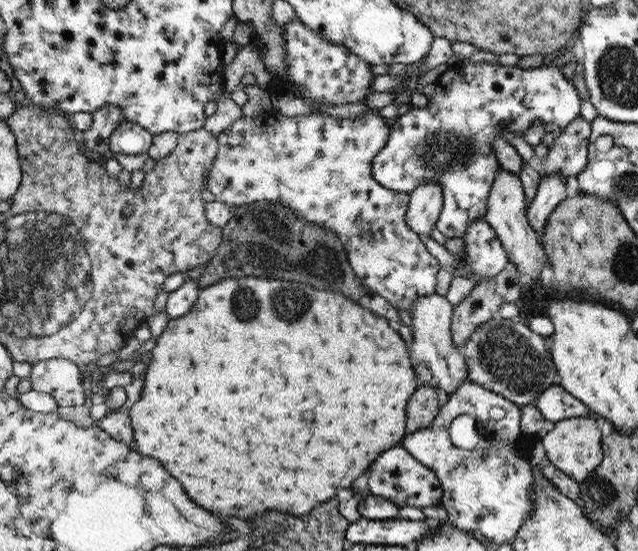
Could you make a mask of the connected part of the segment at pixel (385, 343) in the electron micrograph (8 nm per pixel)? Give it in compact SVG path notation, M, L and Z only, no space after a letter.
M252 276L218 279L201 289L198 301L192 305L190 312L168 321L148 357L140 400L129 406L134 447L142 455L166 462L166 470L170 470L174 478L182 478L182 482L186 482L186 490L190 490L190 498L194 498L194 502L206 506L206 510L222 512L227 519L236 516L250 520L250 516L262 514L266 510L306 515L316 504L336 497L340 488L350 489L362 482L364 472L372 466L372 462L385 450L399 444L406 434L406 402L410 394L417 390L417 372L414 372L408 358L406 342L390 328L386 318L346 300L336 292L314 290L312 286L298 282L280 282Z

